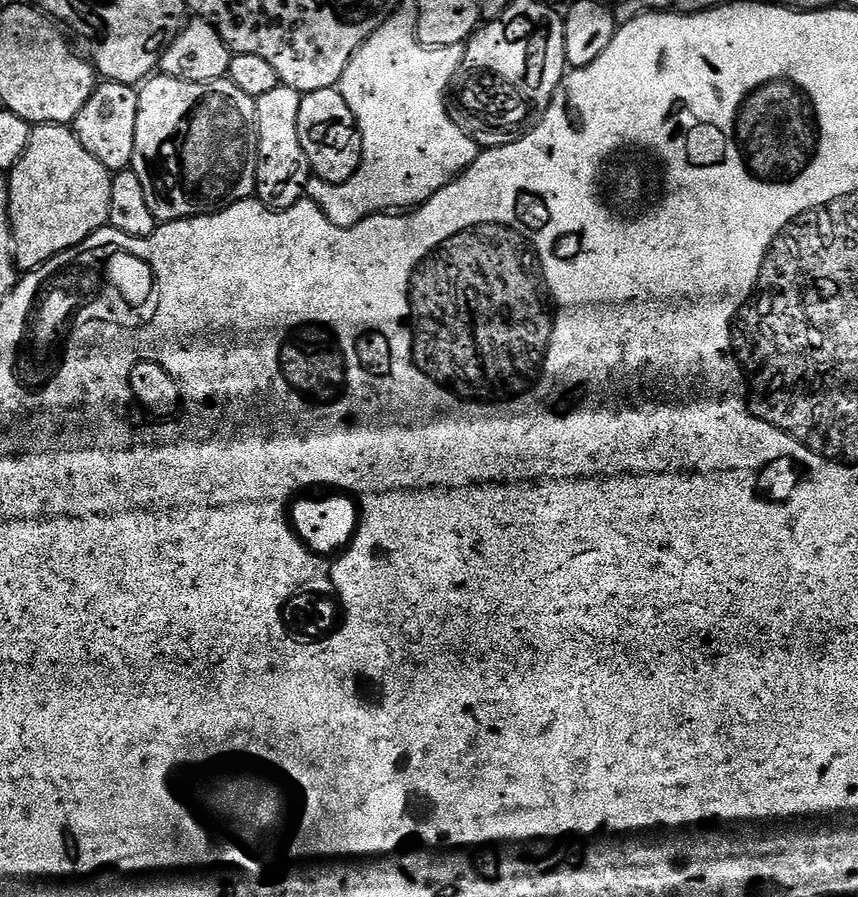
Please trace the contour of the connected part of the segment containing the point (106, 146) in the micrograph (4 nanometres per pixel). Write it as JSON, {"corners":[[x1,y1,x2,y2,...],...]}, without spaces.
{"corners":[[113,80,97,83,86,106,78,110,74,131,78,142,115,174,131,169,134,158,134,126,138,126,138,102,140,93,133,85,119,84]]}

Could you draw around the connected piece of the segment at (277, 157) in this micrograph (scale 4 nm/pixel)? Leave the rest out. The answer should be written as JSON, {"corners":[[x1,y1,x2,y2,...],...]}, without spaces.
{"corners":[[279,87,255,97,256,102,256,190,255,199,268,208,294,206,305,195,310,169,306,150,298,142,298,106,301,93]]}

